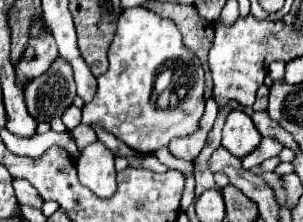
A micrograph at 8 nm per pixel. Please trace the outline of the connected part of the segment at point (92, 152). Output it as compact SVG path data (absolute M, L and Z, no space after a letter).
M102 142L86 146L76 160L76 168L80 182L98 198L110 198L116 192L114 154Z

